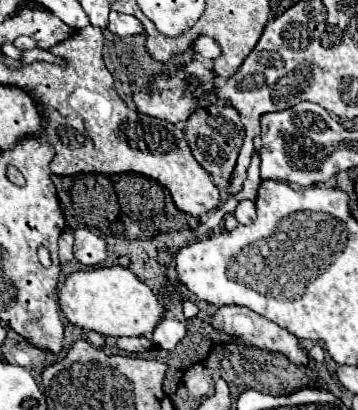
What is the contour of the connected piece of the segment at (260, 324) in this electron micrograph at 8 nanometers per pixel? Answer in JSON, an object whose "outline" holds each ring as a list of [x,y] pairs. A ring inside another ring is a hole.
{"outline":[[[220,306],[214,312],[214,316],[212,316],[212,326],[216,330],[220,330],[220,332],[226,332],[230,336],[238,336],[238,338],[246,340],[250,346],[256,346],[256,348],[262,348],[262,350],[270,350],[270,352],[282,352],[290,362],[294,362],[298,366],[304,366],[310,360],[308,350],[302,348],[300,340],[294,334],[290,334],[288,330],[276,326],[268,318],[264,318],[264,316],[248,310],[246,306]]]}

